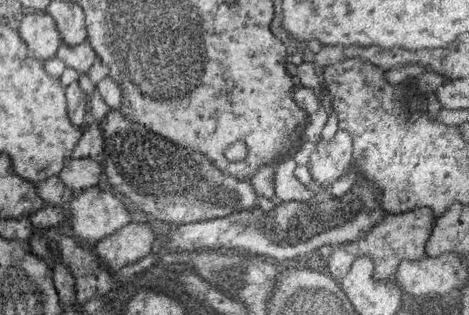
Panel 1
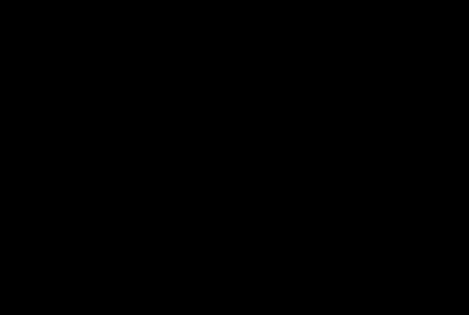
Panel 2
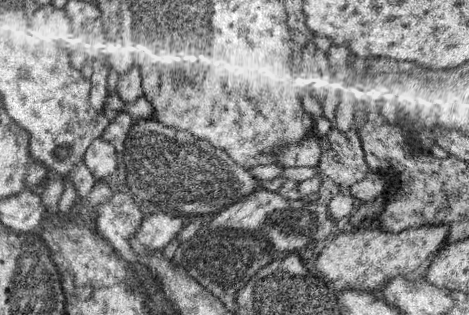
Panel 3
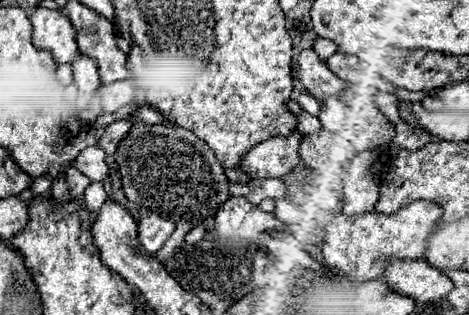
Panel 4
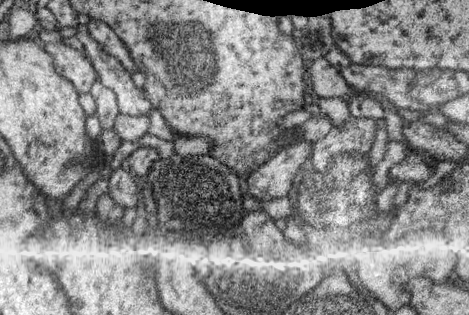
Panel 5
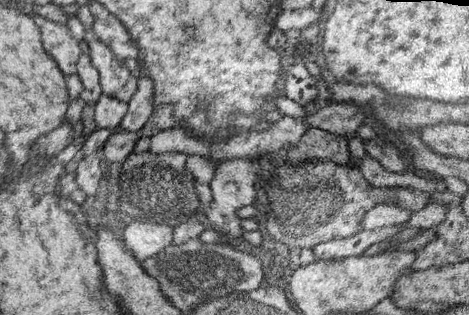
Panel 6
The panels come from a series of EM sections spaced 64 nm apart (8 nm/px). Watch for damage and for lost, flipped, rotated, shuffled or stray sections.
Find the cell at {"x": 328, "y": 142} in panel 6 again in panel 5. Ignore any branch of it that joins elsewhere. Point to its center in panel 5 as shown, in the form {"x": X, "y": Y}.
{"x": 356, "y": 138}

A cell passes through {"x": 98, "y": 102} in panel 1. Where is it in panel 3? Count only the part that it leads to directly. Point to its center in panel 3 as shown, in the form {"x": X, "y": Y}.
{"x": 143, "y": 108}

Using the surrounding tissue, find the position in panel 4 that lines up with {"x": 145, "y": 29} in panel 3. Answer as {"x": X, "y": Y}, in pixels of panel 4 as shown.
{"x": 154, "y": 36}

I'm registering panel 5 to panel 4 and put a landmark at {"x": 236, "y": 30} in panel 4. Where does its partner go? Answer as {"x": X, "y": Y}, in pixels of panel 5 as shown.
{"x": 245, "y": 53}

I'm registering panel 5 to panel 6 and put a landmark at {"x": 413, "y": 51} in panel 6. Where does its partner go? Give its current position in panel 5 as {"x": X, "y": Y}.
{"x": 426, "y": 29}

